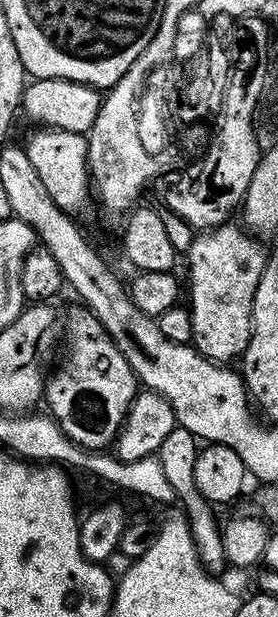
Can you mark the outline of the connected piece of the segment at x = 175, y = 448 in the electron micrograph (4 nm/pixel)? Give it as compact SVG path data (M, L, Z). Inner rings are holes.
M177 427L167 436L162 445L155 452L159 466L163 469L164 478L174 489L179 501L185 504L184 520L189 523L191 539L195 543L195 551L199 555L201 565L210 573L220 574L221 568L226 568L225 552L223 551L223 539L221 538L222 526L217 525L217 517L213 514L214 506L208 496L193 484L195 479L195 463L199 452L199 441L191 431Z

